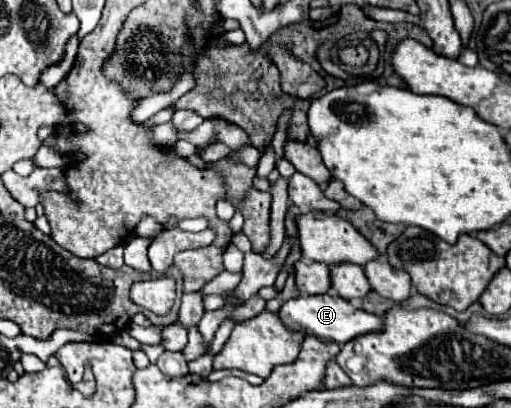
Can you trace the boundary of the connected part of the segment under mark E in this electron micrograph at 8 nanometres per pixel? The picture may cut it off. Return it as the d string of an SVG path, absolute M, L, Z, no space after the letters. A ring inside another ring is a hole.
M334 293L308 295L308 297L298 297L298 299L286 301L278 313L280 313L284 325L288 325L288 329L304 329L306 335L334 341L338 345L344 345L344 343L348 343L360 335L366 335L366 333L382 333L384 331L384 323L380 317L376 317L364 309L356 309L350 301L346 301Z

